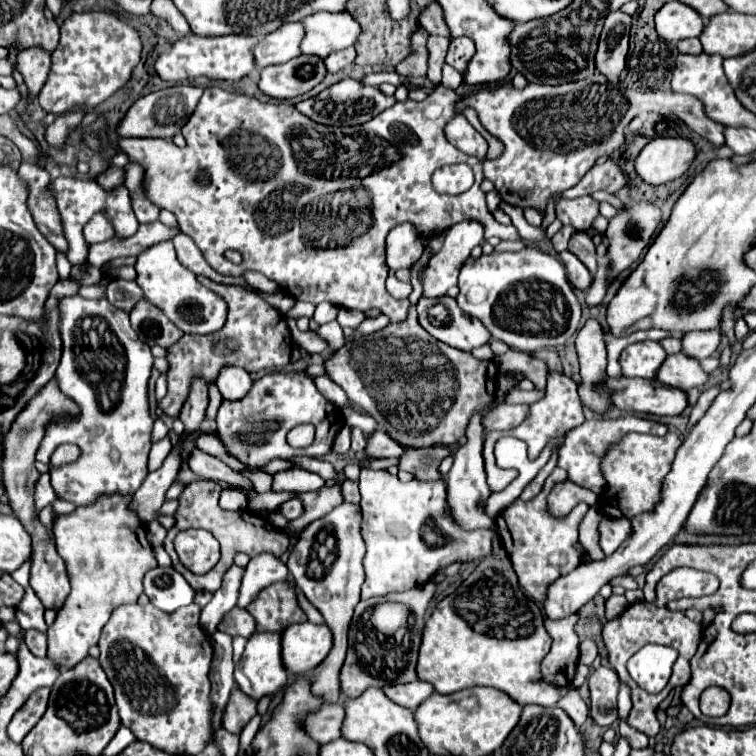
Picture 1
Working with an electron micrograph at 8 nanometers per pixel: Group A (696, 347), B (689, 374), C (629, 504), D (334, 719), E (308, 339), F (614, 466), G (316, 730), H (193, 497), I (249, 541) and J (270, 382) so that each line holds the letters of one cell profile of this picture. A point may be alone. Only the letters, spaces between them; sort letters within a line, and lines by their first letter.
A
B
C F
D G
E
H I
J

